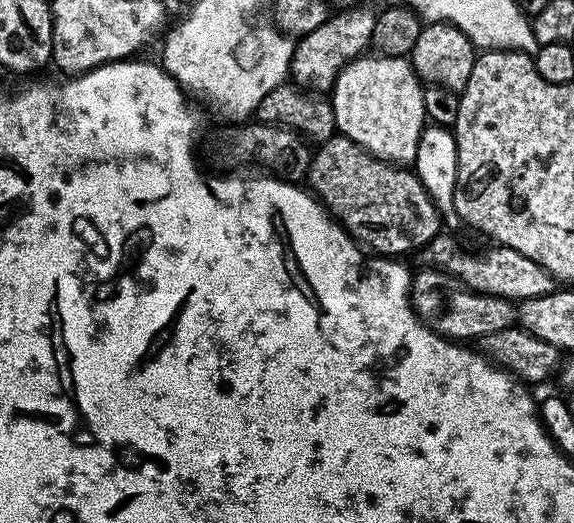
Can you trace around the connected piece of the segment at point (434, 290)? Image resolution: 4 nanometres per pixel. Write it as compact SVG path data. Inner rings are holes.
M425 270L413 276L410 284L410 301L423 323L431 327L437 335L451 341L481 341L488 337L488 333L500 333L500 329L515 326L516 307L511 300L468 289L445 271Z

